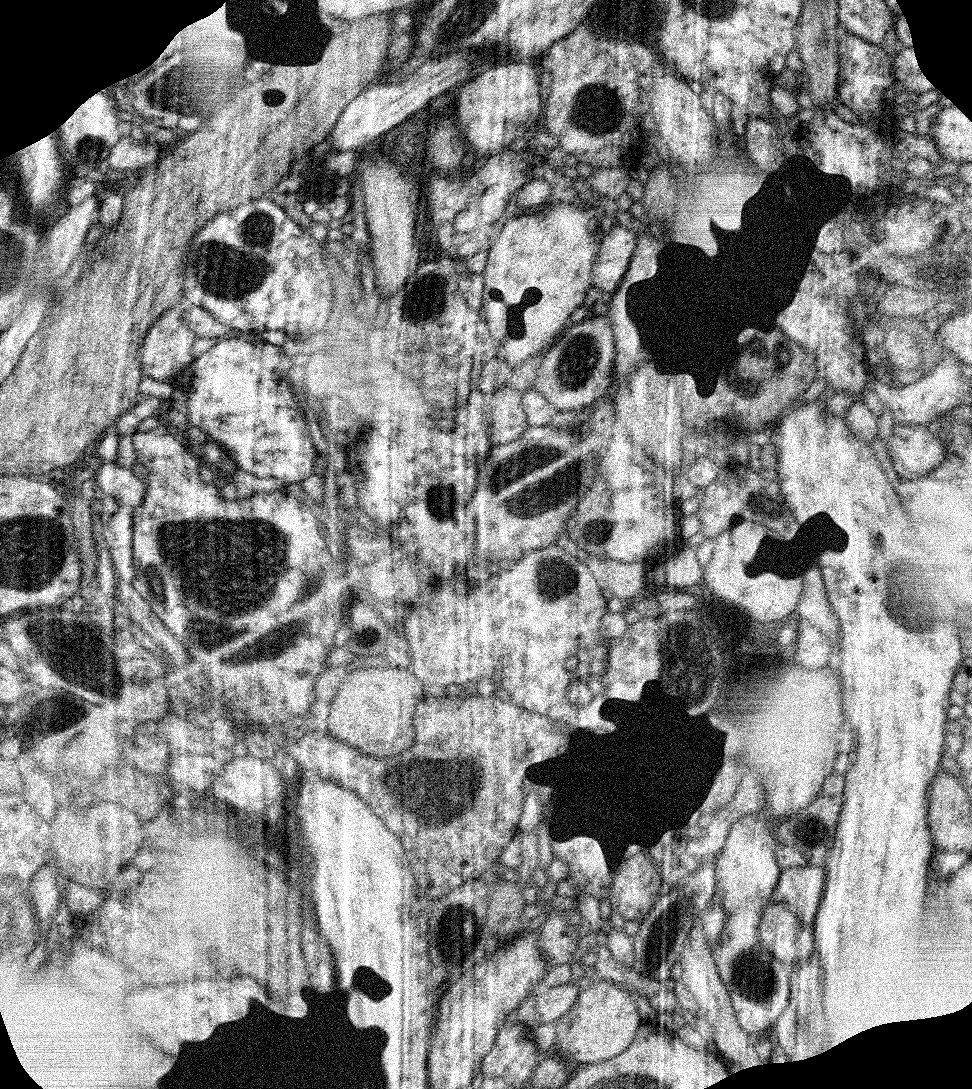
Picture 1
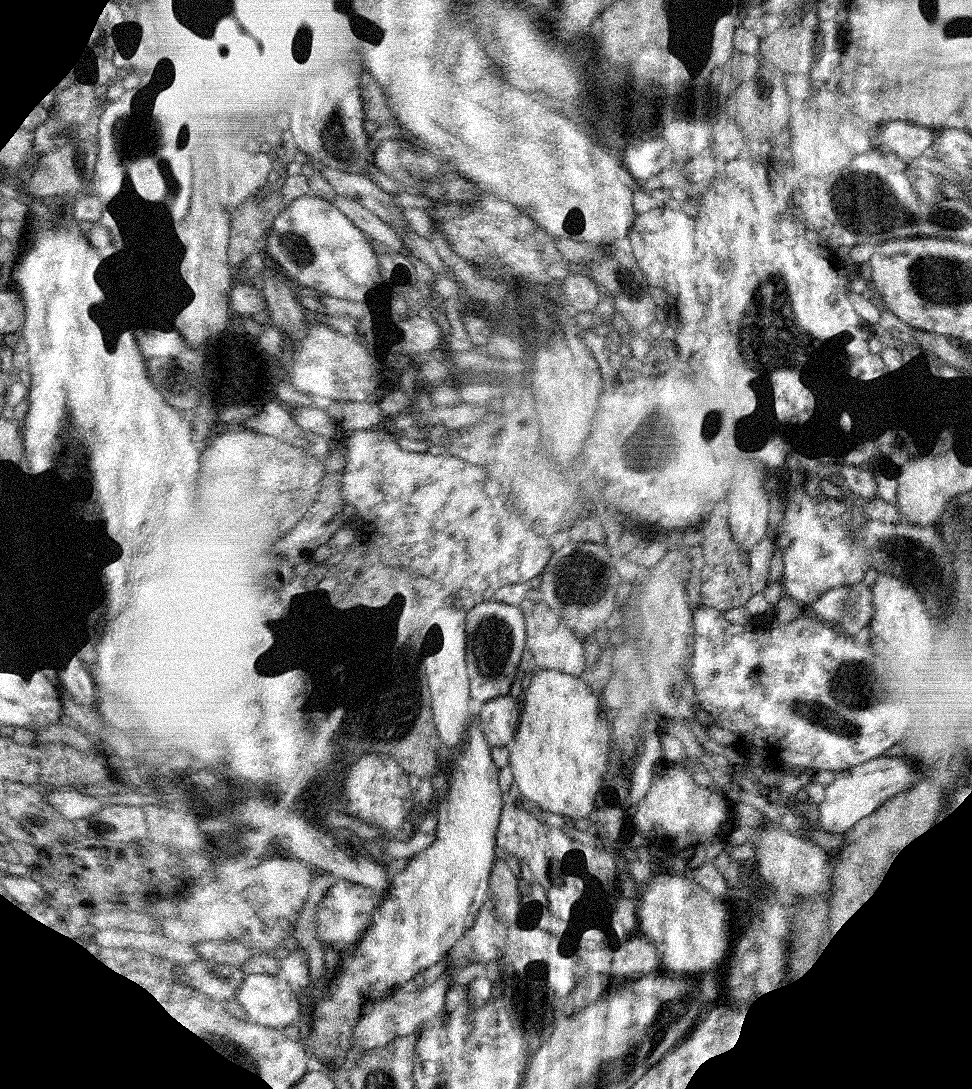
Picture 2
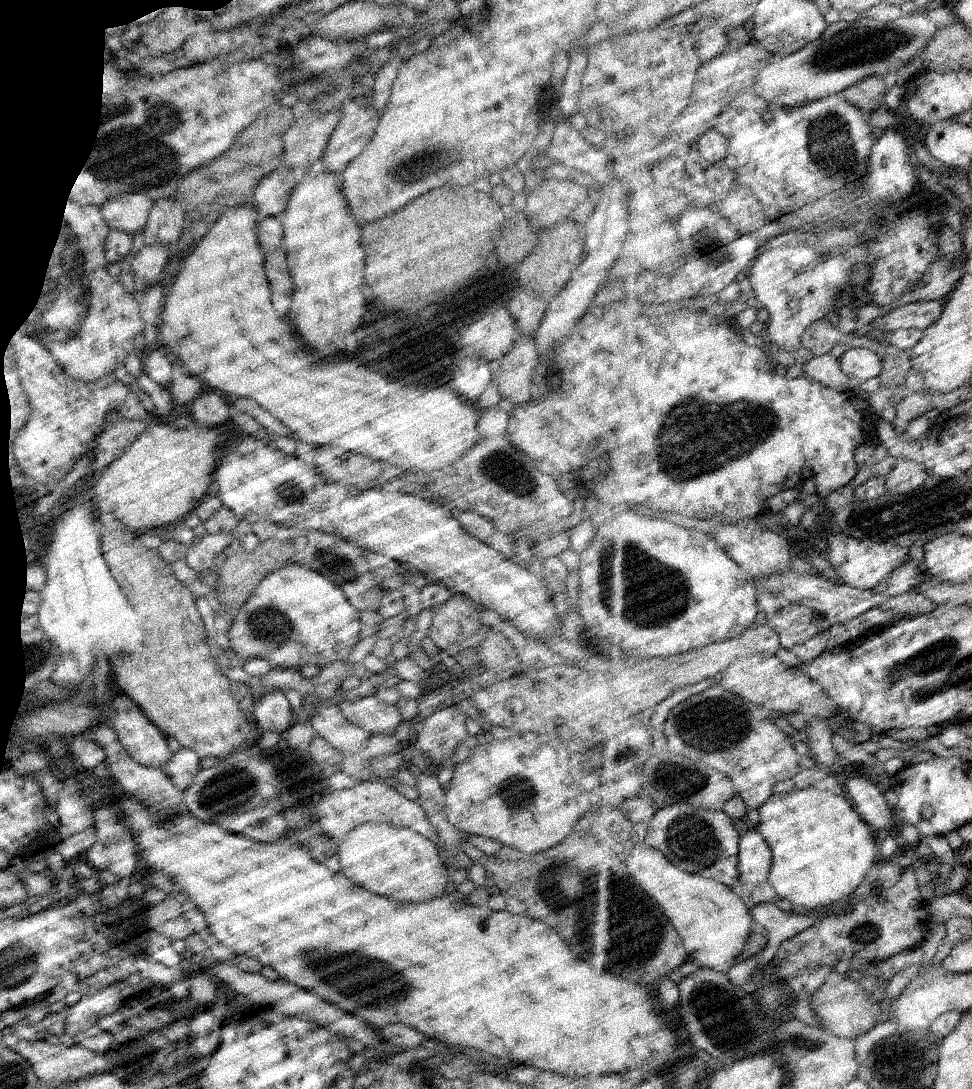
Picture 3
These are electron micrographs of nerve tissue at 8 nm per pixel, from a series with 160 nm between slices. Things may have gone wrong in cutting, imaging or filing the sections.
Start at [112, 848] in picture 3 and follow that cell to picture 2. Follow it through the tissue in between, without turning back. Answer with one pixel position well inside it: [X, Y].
[5, 313]

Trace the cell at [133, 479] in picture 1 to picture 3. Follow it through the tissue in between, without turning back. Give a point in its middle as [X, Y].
[861, 363]

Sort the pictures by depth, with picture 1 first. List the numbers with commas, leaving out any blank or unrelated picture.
1, 2, 3

